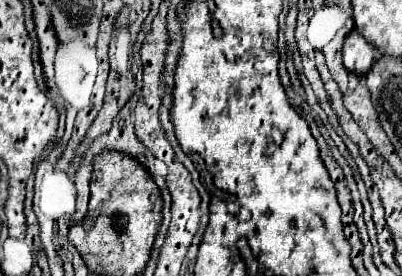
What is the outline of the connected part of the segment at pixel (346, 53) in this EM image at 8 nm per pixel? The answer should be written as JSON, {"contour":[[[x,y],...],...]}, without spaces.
{"contour":[[[351,30],[343,44],[343,64],[353,74],[367,74],[371,64],[375,62],[375,46],[367,42],[361,32]]]}

